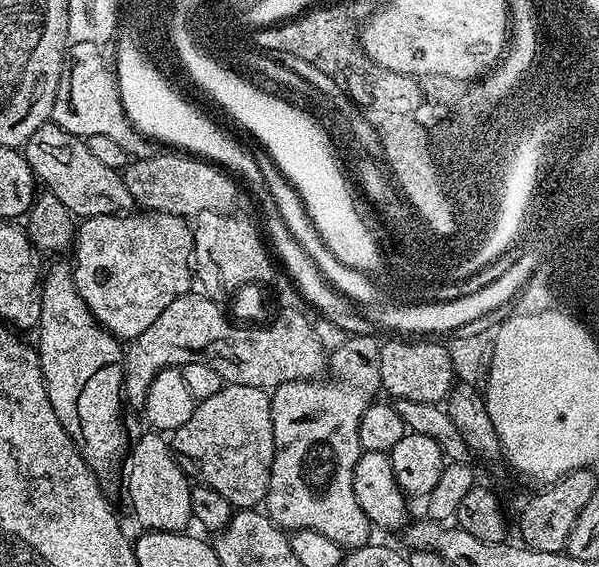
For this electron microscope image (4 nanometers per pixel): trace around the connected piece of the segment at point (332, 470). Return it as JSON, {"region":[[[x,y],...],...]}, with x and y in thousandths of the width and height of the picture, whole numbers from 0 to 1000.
{"region":[[[593,591],[579,598],[549,626],[549,661],[531,668],[476,672],[451,691],[452,727],[456,728],[456,771],[459,804],[449,841],[449,862],[442,882],[442,905],[464,929],[481,938],[528,937],[549,954],[563,954],[574,968],[614,963],[613,951],[623,942],[619,921],[603,905],[596,877],[589,871],[589,827],[603,801],[599,785],[599,751],[603,728],[634,695],[633,616],[634,600],[619,591]]]}

